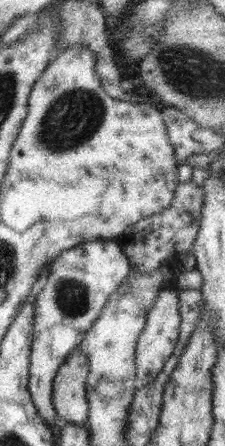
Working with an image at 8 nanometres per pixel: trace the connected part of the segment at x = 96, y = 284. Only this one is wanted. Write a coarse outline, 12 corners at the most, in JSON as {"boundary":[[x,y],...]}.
{"boundary":[[115,240],[60,253],[34,294],[27,388],[52,430],[58,368],[130,272]]}

